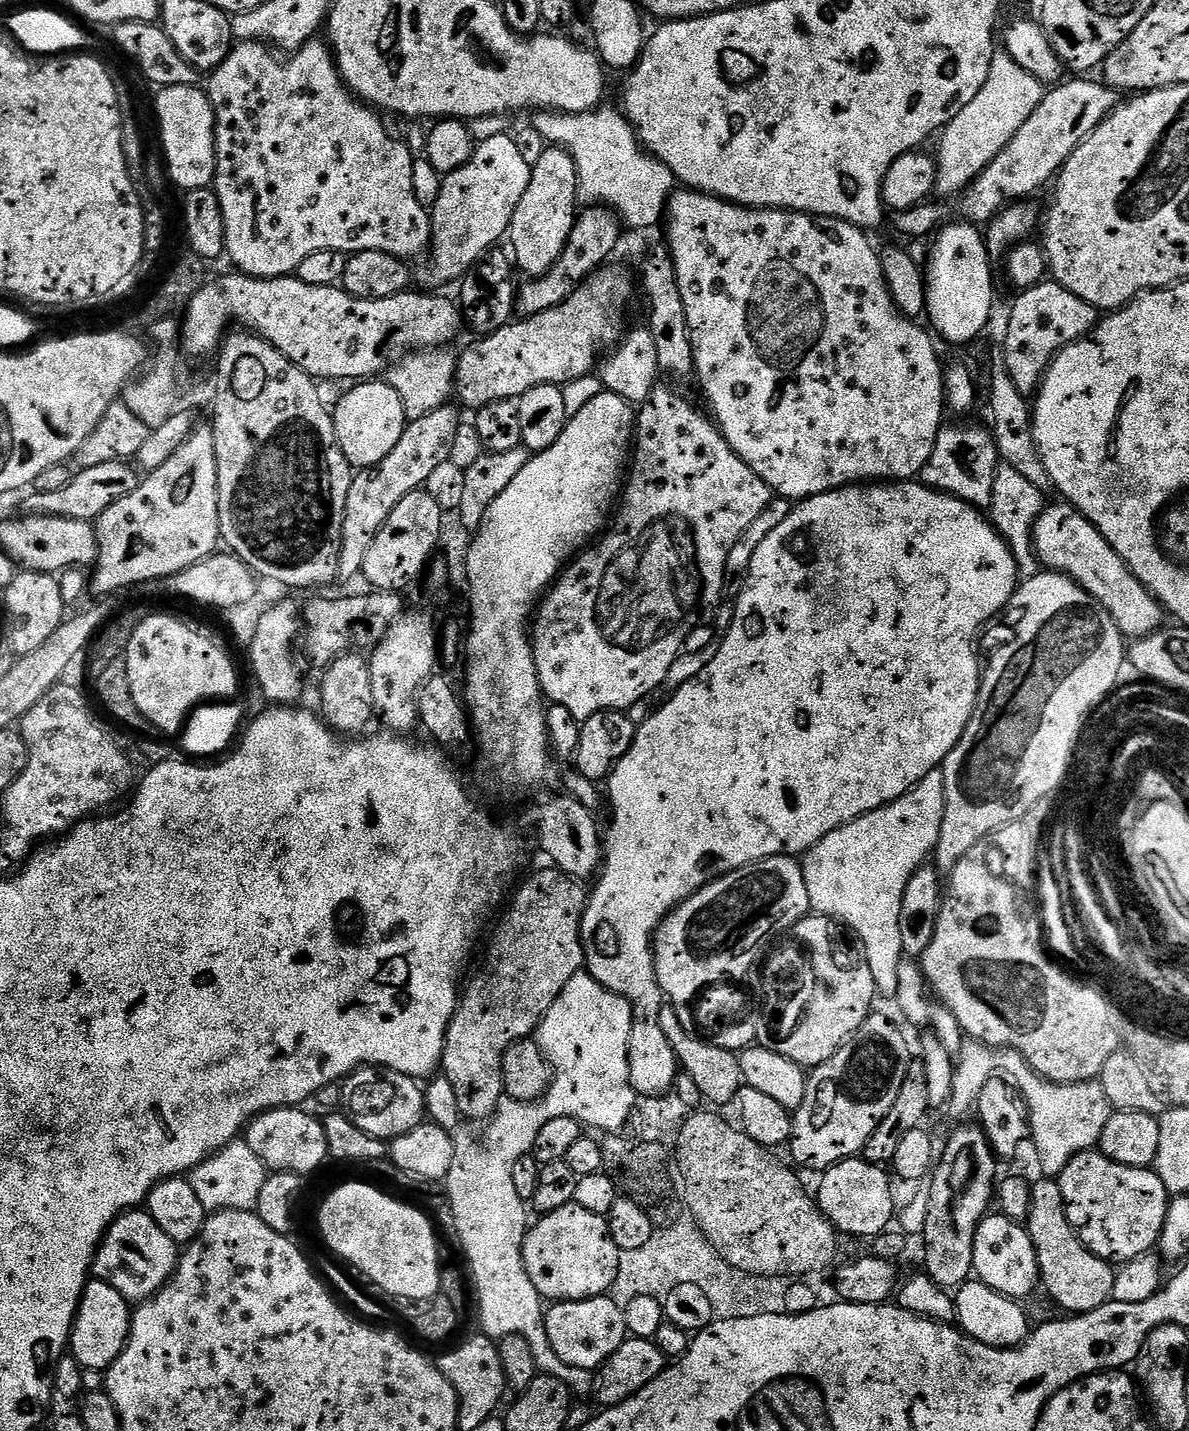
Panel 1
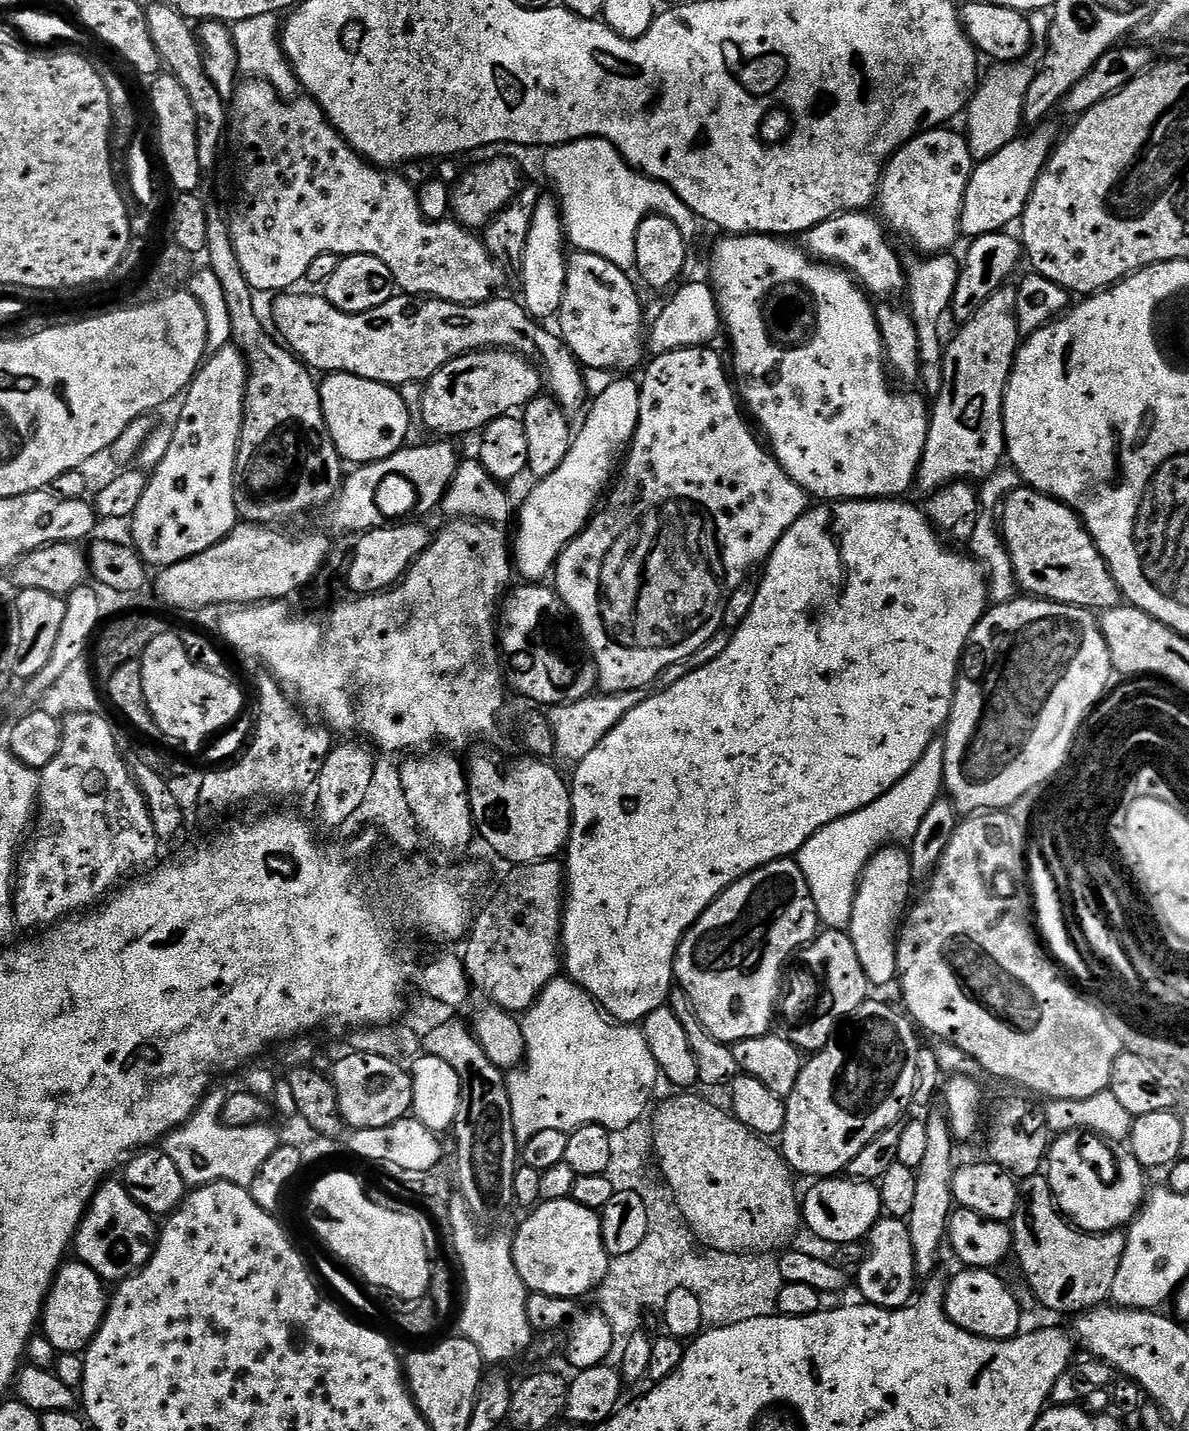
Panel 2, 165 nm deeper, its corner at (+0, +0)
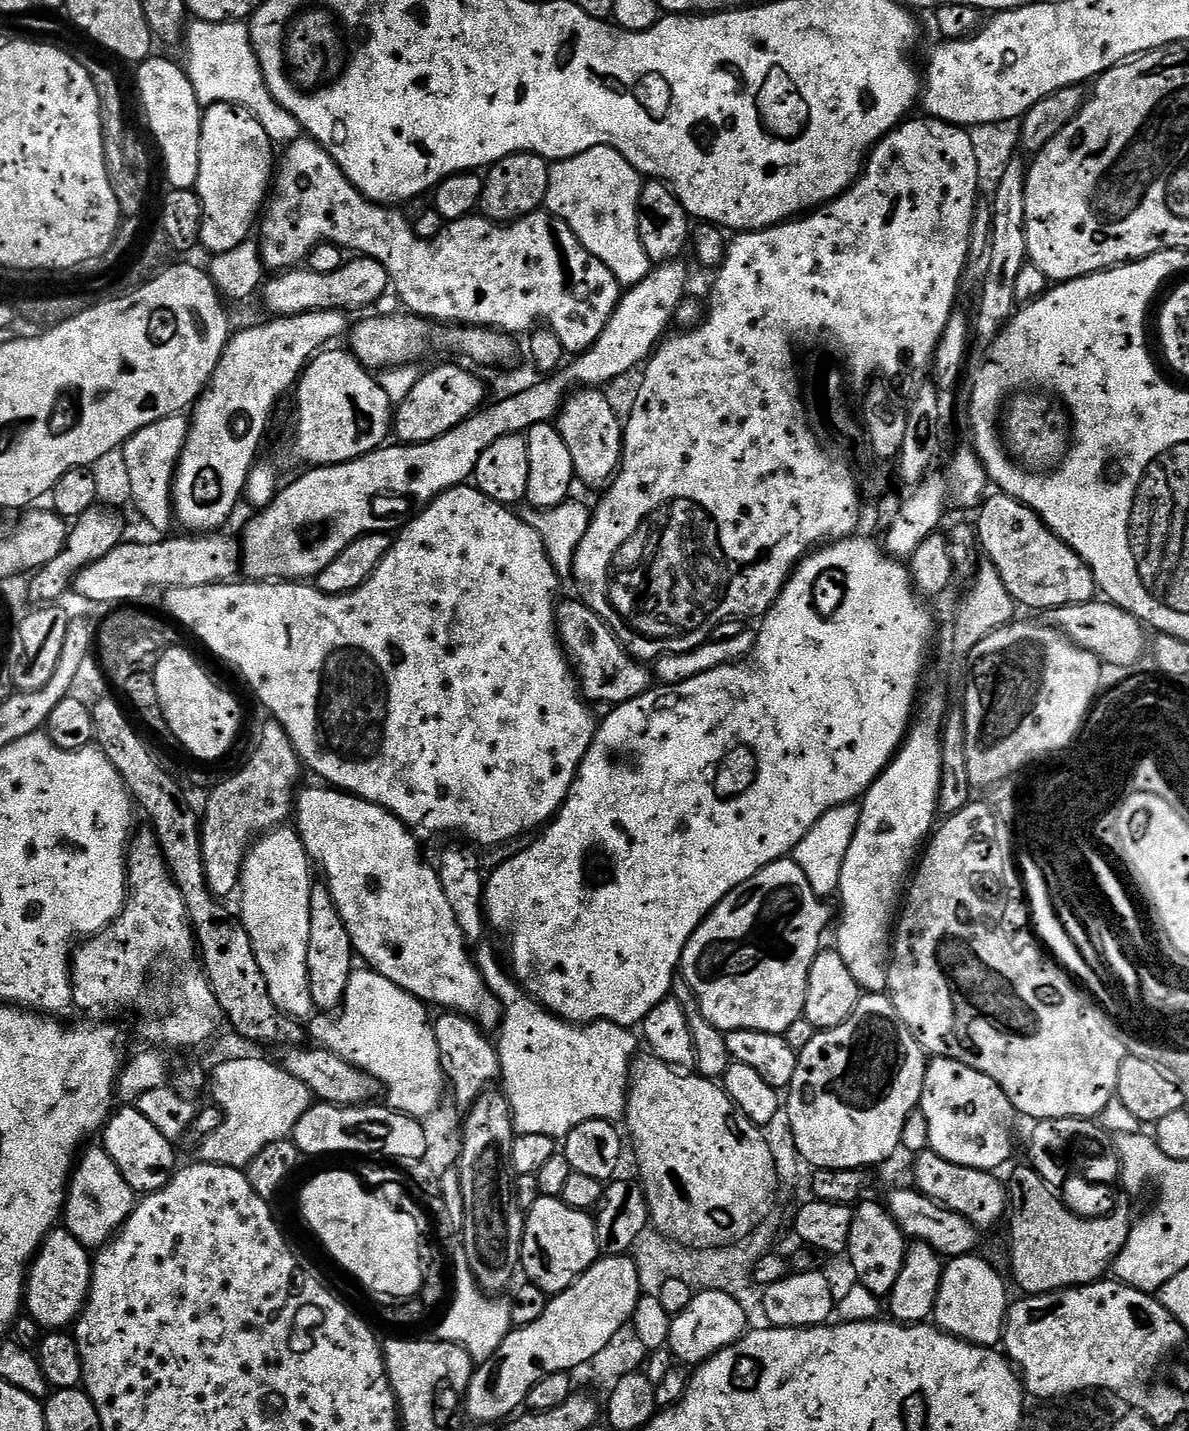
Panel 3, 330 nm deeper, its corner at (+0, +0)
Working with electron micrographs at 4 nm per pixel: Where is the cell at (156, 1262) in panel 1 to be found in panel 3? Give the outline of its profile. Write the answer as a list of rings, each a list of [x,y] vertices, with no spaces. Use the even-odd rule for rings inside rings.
[[[96,1146],[75,1161],[64,1197],[63,1227],[89,1250],[99,1250],[120,1231],[128,1215],[138,1203],[138,1194],[122,1178],[122,1170],[114,1166],[114,1158],[103,1146]]]

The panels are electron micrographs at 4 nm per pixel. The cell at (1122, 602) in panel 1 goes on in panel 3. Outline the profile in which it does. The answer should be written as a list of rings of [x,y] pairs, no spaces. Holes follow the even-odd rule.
[[[999,490],[993,491],[979,505],[980,517],[974,521],[975,533],[978,537],[979,547],[984,547],[984,552],[989,561],[997,568],[1006,589],[1013,596],[1017,605],[1028,608],[1061,608],[1067,604],[1085,604],[1097,595],[1096,580],[1092,577],[1092,571],[1086,566],[1083,558],[1066,542],[1058,537],[1044,525],[1039,514],[1030,510],[1022,502],[1018,502],[1012,496]]]

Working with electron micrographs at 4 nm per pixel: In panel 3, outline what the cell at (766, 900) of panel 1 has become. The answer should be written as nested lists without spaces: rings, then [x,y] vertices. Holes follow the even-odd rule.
[[[791,858],[783,860],[775,860],[773,864],[767,864],[762,870],[758,870],[754,874],[754,878],[750,878],[746,882],[742,882],[737,888],[732,888],[730,894],[726,894],[722,899],[712,907],[711,912],[704,921],[696,927],[694,934],[688,940],[684,953],[680,956],[680,968],[682,969],[682,980],[695,996],[700,1013],[714,1027],[720,1029],[721,1032],[727,1034],[734,1030],[762,1030],[763,1032],[787,1033],[787,1028],[792,1028],[796,1023],[801,1023],[804,1014],[804,1003],[806,1002],[806,990],[808,989],[808,975],[810,974],[810,966],[814,962],[817,952],[821,951],[820,935],[824,932],[824,927],[828,924],[828,908],[821,897],[814,894],[814,890],[810,890],[810,882],[806,882],[806,874],[802,874],[802,870],[796,865],[796,861]]]

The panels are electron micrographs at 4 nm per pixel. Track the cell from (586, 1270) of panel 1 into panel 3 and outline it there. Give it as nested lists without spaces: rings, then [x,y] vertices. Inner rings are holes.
[[[541,1196],[526,1213],[519,1267],[546,1294],[565,1292],[600,1255],[596,1222],[589,1213],[574,1210],[554,1196]]]

